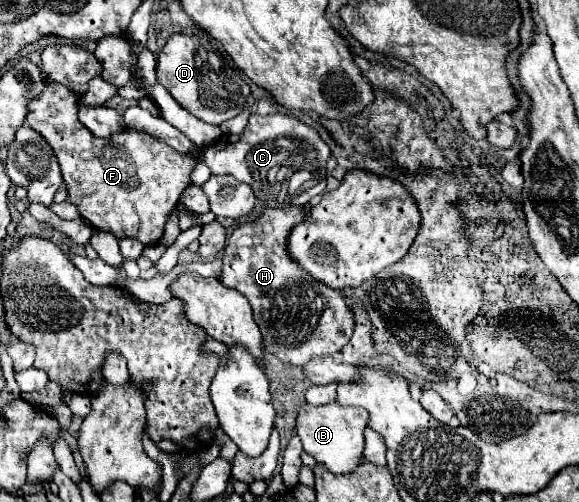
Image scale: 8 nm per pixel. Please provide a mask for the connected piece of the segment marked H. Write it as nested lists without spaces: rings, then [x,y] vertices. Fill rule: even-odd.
[[[303,207],[265,209],[257,219],[237,225],[237,229],[231,231],[223,251],[223,275],[221,275],[221,283],[225,287],[237,289],[249,299],[255,321],[263,333],[265,349],[283,363],[295,367],[307,365],[313,357],[327,357],[335,351],[341,351],[349,343],[355,325],[347,301],[341,297],[341,291],[329,289],[327,285],[309,277],[297,263],[291,261],[287,253],[287,235],[291,227],[297,225],[303,217],[305,217]]]

